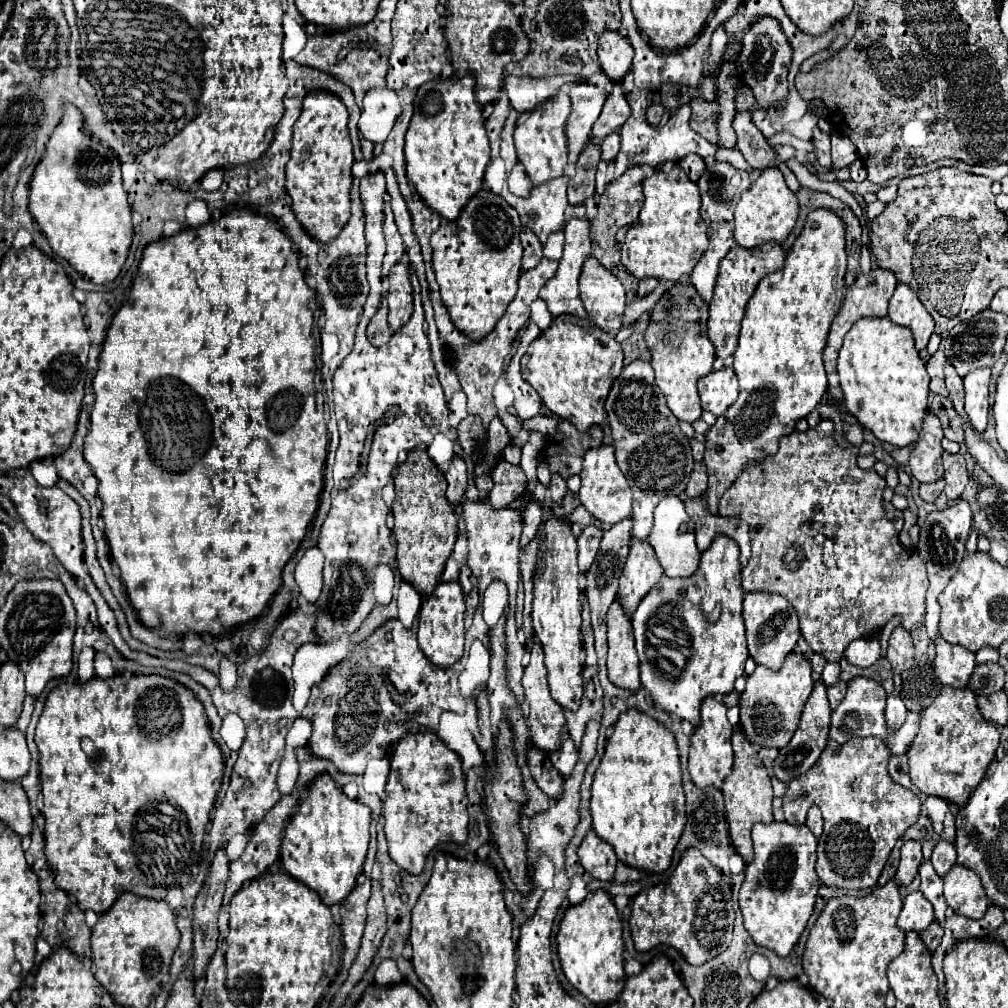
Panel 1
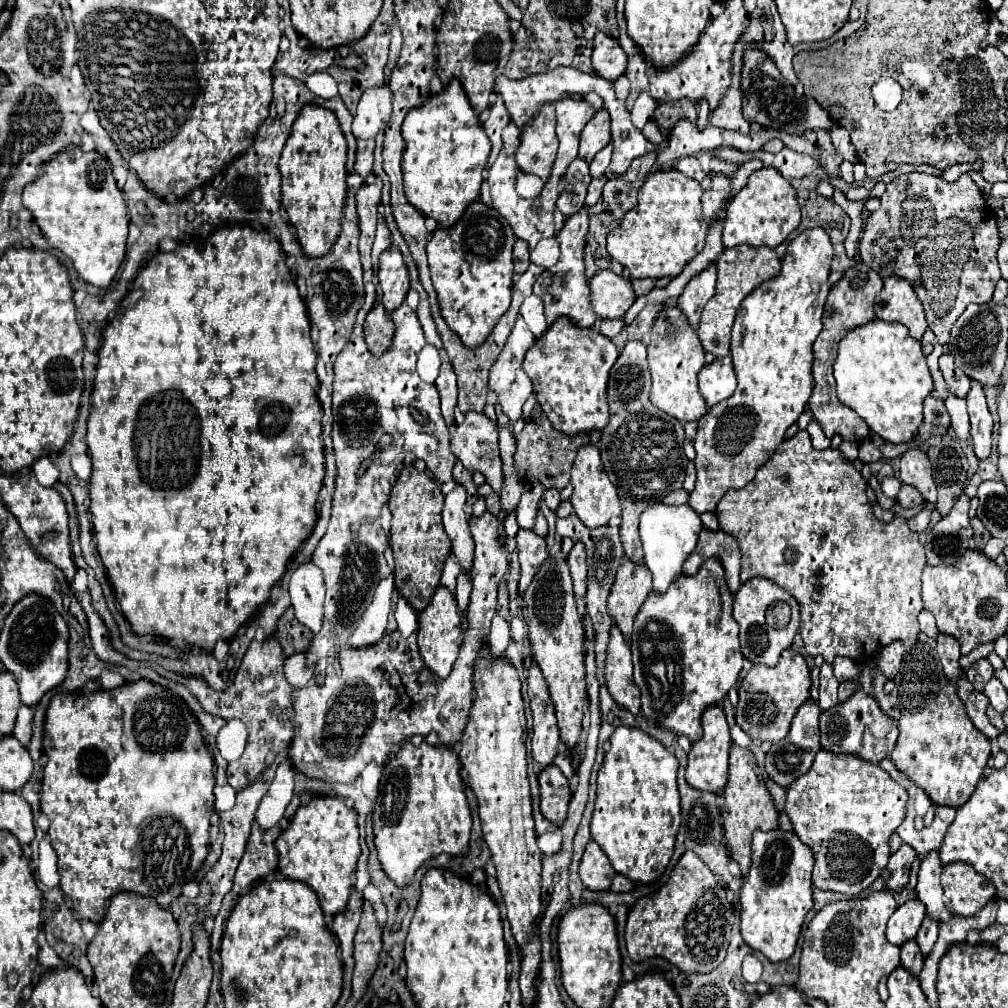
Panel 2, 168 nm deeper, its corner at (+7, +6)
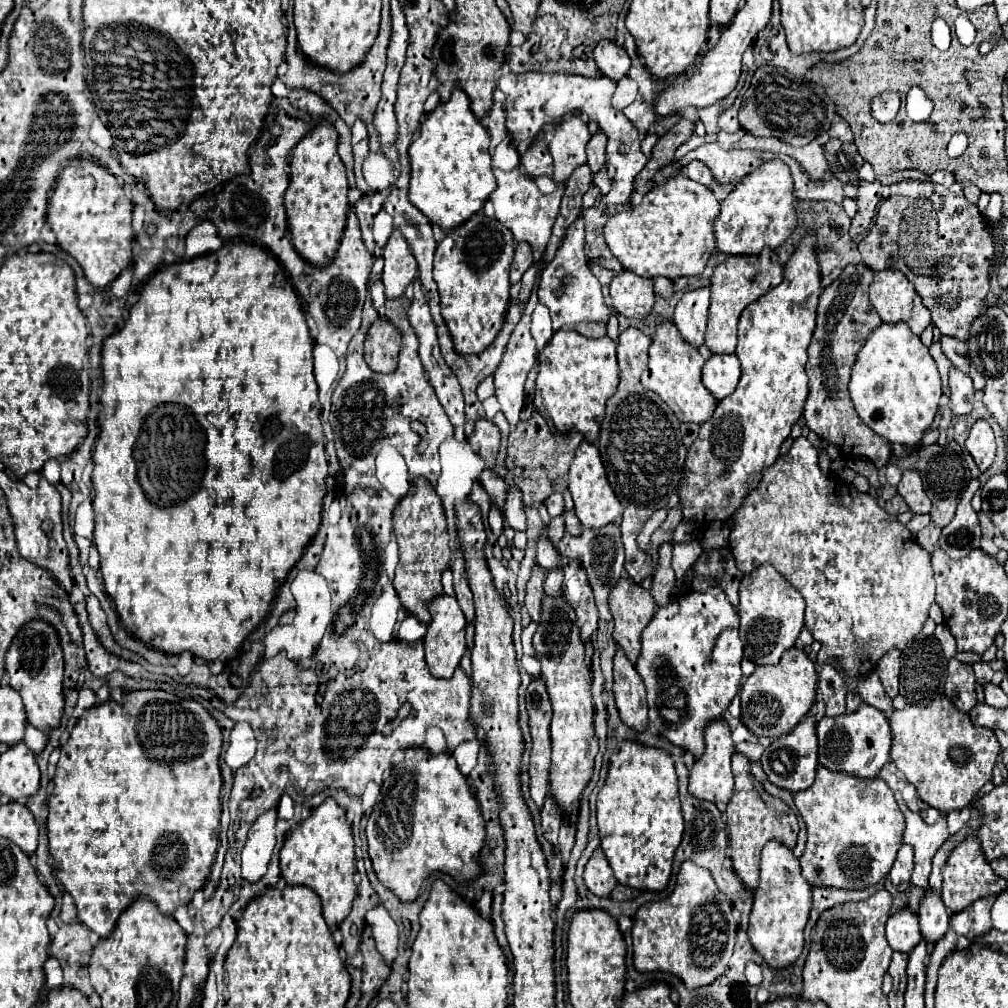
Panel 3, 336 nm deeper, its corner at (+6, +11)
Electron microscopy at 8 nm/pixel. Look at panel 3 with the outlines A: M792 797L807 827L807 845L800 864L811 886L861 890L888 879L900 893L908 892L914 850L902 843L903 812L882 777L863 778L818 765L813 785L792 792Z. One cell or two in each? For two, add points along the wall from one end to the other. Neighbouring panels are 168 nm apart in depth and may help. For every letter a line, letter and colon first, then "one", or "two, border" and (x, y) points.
A: two, border (902, 843), (896, 852), (886, 876), (887, 878)

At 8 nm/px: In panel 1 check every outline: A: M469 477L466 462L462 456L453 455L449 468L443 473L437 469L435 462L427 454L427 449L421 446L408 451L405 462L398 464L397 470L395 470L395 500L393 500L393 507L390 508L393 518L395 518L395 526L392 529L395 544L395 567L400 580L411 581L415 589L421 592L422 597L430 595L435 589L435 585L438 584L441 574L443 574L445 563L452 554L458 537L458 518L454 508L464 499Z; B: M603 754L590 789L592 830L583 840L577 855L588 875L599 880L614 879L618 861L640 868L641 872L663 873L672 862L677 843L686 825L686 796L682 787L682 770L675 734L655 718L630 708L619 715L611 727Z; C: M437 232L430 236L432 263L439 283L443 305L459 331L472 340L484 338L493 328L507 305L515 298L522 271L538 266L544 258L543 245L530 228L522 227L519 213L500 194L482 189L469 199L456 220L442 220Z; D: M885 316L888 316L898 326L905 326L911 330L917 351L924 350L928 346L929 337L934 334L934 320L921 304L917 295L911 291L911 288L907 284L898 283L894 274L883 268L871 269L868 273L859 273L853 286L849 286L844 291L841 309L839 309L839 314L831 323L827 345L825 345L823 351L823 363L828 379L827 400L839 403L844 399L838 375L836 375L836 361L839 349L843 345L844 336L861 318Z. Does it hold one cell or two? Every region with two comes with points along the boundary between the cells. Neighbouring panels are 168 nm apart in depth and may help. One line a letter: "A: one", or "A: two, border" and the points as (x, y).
A: two, border (444, 473), (444, 480), (446, 482), (445, 497), (454, 506)
B: two, border (592, 830), (612, 847), (618, 860)
C: two, border (522, 227), (519, 234), (519, 241), (523, 248), (521, 256), (522, 270)
D: two, border (898, 283), (888, 301), (888, 315)

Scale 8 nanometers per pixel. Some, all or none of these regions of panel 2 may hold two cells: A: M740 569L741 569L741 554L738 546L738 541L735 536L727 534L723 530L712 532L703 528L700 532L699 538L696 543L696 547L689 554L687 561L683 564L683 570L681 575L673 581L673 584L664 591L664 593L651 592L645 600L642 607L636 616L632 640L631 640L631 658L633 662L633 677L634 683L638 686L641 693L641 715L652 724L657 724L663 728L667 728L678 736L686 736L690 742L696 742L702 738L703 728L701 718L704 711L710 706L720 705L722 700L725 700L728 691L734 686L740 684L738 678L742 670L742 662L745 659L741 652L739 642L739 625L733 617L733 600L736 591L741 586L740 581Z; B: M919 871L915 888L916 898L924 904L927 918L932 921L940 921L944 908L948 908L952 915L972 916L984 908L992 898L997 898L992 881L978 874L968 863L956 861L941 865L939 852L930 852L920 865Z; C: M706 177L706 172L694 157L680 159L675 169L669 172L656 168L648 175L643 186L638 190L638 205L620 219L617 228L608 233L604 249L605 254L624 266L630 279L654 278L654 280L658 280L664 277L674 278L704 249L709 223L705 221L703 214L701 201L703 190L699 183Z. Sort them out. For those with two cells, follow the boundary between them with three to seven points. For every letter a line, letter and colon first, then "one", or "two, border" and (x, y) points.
A: two, border (682, 573), (691, 575), (706, 559), (715, 557), (723, 569), (727, 589), (733, 595)
B: two, border (943, 865), (940, 885), (945, 907)
C: two, border (675, 169), (693, 178), (698, 183)

